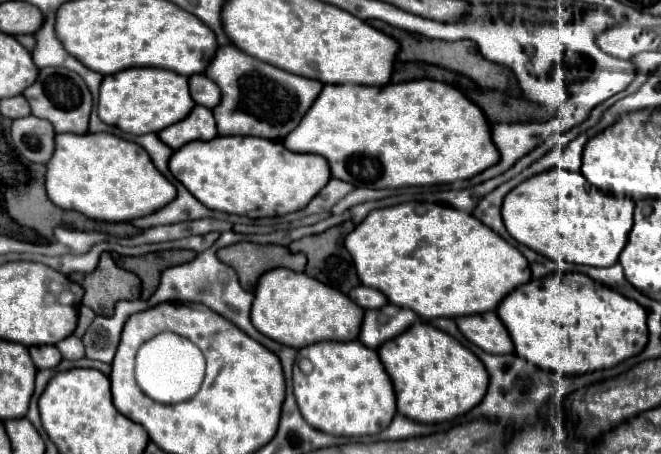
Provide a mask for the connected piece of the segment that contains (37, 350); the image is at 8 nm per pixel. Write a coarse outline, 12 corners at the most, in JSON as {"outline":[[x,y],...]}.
{"outline":[[31,346],[29,354],[39,370],[61,362],[57,346]]}

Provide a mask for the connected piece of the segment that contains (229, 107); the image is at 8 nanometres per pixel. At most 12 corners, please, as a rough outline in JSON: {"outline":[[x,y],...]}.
{"outline":[[233,44],[205,74],[221,136],[279,142],[323,88]]}

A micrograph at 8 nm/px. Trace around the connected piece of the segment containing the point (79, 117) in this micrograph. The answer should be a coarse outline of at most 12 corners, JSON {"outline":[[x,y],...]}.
{"outline":[[43,68],[25,88],[55,132],[87,134],[93,98],[77,72]]}

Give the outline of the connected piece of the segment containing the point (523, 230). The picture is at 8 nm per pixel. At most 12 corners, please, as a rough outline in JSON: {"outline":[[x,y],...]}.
{"outline":[[559,168],[503,200],[507,232],[557,264],[613,266],[635,202],[563,190]]}

